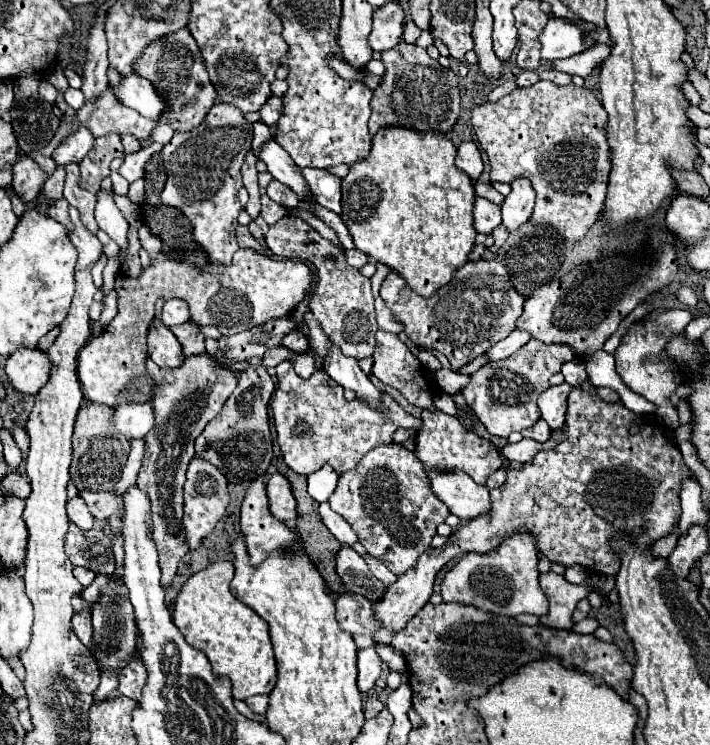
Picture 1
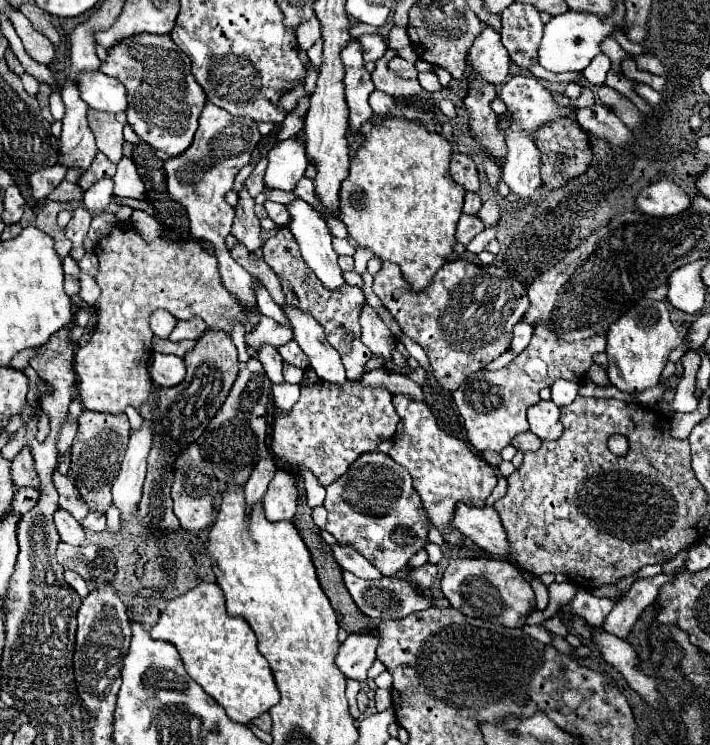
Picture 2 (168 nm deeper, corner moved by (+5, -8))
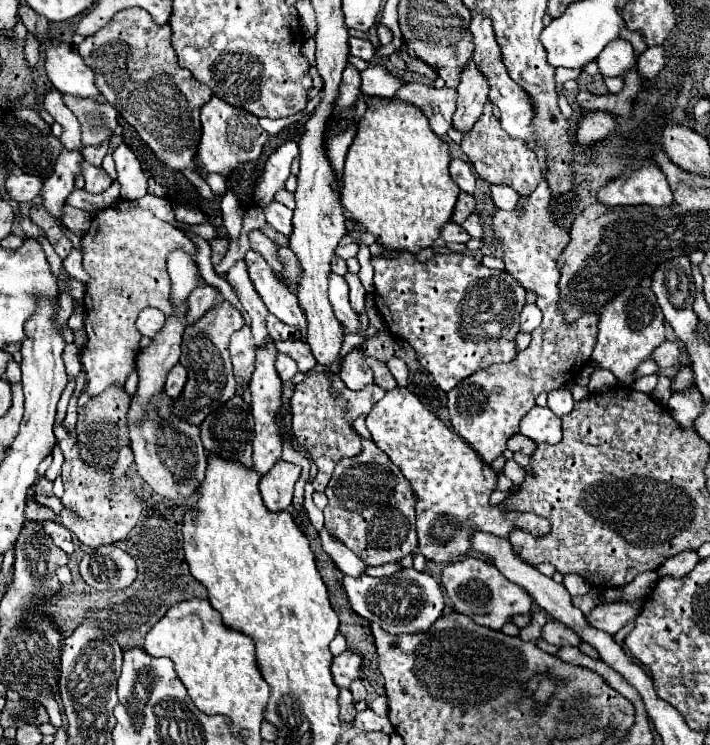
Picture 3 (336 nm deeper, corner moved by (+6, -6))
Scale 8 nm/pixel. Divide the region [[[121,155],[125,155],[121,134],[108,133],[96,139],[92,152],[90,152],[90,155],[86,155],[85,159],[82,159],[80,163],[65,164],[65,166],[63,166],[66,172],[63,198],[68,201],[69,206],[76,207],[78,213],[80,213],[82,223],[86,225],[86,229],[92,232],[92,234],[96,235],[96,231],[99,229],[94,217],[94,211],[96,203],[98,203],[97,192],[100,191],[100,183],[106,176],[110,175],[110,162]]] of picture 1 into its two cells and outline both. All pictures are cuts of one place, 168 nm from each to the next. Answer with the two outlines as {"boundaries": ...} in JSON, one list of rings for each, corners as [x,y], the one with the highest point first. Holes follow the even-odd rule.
{"boundaries":[[[[108,133],[99,136],[90,155],[86,155],[79,163],[84,187],[94,193],[100,191],[100,183],[110,175],[110,162],[121,155],[125,155],[121,134]]],[[[79,163],[65,164],[63,168],[66,172],[63,198],[68,201],[69,206],[76,207],[86,229],[96,235],[99,227],[94,217],[94,211],[96,203],[98,203],[98,195],[93,191],[88,191],[81,183]]]]}

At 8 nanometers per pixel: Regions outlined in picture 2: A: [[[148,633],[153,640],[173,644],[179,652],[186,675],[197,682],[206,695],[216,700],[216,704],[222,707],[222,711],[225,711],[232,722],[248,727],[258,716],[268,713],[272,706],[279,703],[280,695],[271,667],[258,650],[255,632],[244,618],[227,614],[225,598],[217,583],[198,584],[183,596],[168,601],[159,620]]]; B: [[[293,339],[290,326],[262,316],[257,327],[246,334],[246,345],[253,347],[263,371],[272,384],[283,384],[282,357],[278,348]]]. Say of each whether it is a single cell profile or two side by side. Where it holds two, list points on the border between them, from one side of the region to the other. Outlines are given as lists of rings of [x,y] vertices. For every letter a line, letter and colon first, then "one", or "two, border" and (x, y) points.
A: one
B: two, border (277, 349), (266, 342), (256, 351)

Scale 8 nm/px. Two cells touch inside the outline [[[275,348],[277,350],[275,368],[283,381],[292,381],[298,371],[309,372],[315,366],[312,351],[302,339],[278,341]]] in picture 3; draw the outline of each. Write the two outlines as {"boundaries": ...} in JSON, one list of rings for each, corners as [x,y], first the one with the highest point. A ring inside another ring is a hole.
{"boundaries":[[[[302,339],[278,341],[275,343],[277,353],[284,354],[295,360],[299,372],[309,372],[315,366],[315,358],[309,345]]],[[[277,353],[275,359],[275,368],[283,381],[292,381],[292,378],[298,374],[298,366],[292,358],[284,354]]]]}

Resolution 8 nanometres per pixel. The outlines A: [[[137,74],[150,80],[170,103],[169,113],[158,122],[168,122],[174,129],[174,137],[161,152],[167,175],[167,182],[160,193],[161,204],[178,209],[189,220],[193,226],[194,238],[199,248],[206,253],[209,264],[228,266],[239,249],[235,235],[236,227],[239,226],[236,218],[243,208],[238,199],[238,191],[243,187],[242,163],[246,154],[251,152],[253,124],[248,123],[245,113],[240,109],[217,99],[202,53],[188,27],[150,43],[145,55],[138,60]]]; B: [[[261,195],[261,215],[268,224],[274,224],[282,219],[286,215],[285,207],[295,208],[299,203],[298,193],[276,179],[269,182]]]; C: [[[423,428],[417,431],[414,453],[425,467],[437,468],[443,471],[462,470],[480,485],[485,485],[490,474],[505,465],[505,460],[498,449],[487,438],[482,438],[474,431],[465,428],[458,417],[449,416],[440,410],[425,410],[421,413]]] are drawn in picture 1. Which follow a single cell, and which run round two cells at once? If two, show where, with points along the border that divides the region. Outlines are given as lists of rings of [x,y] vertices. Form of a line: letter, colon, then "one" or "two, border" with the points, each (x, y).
A: two, border (218, 100), (205, 114), (199, 124), (186, 131), (174, 131)
B: two, border (264, 189), (271, 199), (284, 207)
C: one

